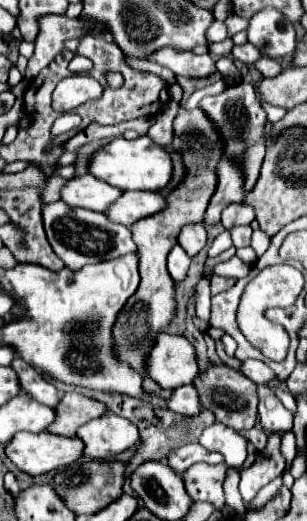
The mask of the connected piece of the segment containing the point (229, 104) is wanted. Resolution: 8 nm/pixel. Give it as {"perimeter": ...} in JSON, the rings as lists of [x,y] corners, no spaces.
{"perimeter":[[[239,83],[233,87],[225,87],[221,95],[205,97],[199,103],[201,109],[207,111],[207,115],[217,123],[221,137],[225,139],[225,153],[233,159],[239,159],[245,171],[245,189],[251,191],[253,183],[257,181],[263,157],[265,157],[265,145],[263,145],[263,127],[265,127],[265,111],[255,95],[255,89],[251,83]]]}

